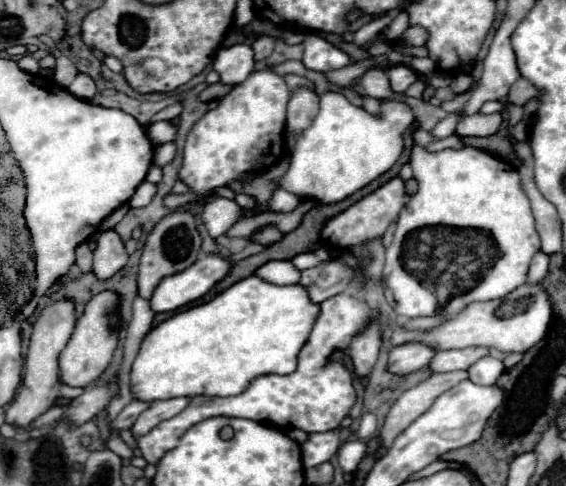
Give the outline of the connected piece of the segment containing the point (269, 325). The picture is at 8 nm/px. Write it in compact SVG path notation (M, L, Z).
M251 275L209 303L191 307L151 329L131 367L135 399L157 401L171 397L227 397L239 395L247 385L267 373L289 375L297 369L297 355L321 311L301 283L275 285Z

